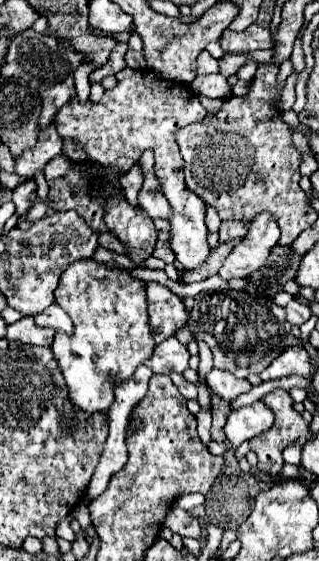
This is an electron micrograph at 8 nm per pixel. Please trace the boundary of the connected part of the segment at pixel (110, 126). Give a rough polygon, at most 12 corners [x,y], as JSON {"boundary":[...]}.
{"boundary":[[117,72],[75,96],[61,138],[121,176],[155,152],[185,270],[209,256],[205,202],[185,186],[175,132],[207,112],[187,84]]}

